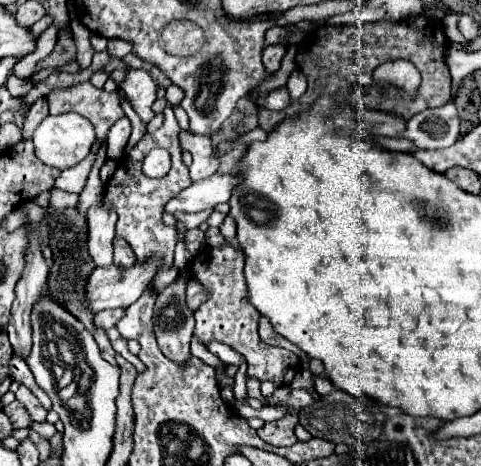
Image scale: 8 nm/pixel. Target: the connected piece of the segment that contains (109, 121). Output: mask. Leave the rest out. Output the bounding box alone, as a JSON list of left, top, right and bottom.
[48,82,126,146]

